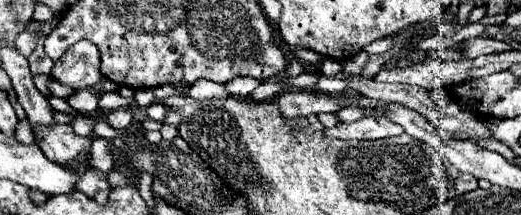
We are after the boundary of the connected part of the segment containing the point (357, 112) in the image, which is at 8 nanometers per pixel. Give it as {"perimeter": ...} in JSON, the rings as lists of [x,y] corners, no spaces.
{"perimeter":[[[345,107],[343,113],[337,113],[337,115],[339,115],[339,119],[341,119],[343,123],[349,123],[349,121],[361,119],[367,111],[373,111],[373,109],[371,109],[371,107]]]}

